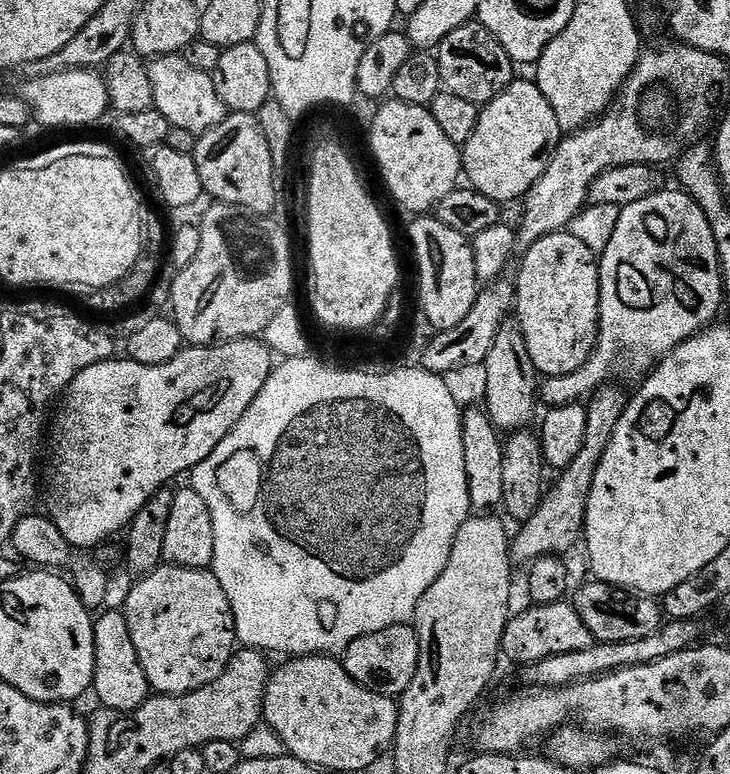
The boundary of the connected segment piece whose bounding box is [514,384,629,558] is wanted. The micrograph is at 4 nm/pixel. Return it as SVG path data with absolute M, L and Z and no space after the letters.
M607 384L596 390L587 403L586 438L584 438L583 449L565 470L559 473L560 481L543 493L536 513L529 519L523 521L520 533L514 536L515 551L521 552L529 558L551 556L553 554L565 554L576 541L581 539L585 510L588 507L589 490L593 486L594 474L597 473L601 464L602 455L609 448L610 438L622 414L628 404L629 397L625 395L618 386Z

